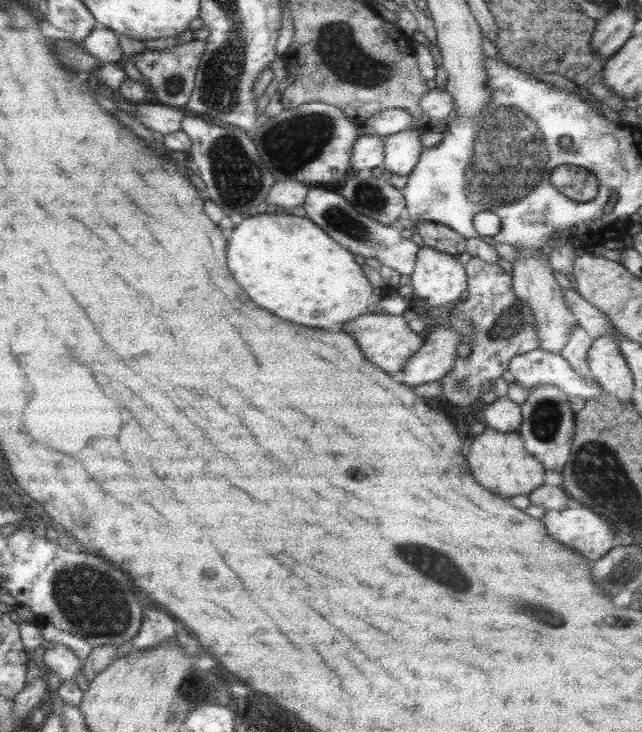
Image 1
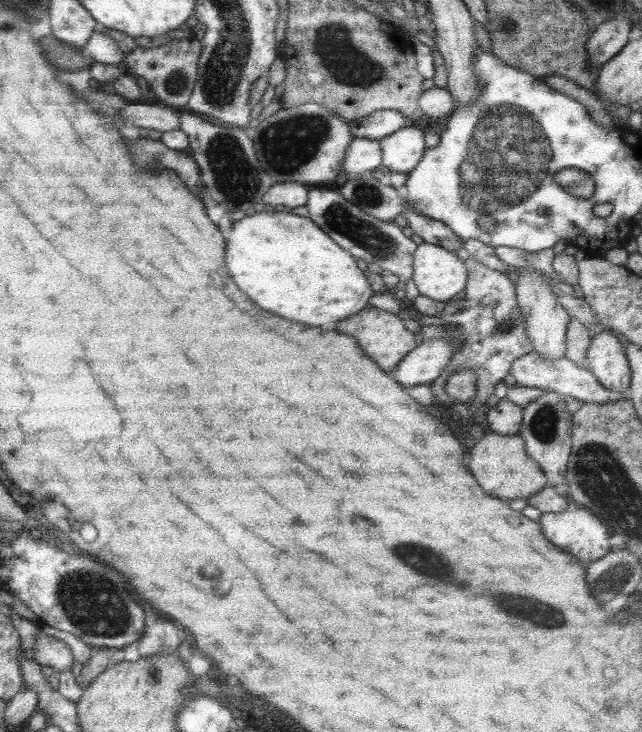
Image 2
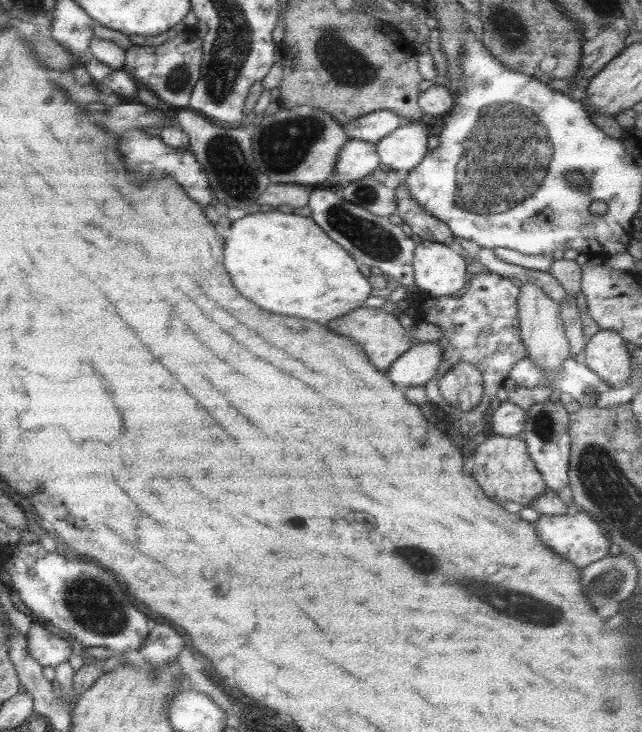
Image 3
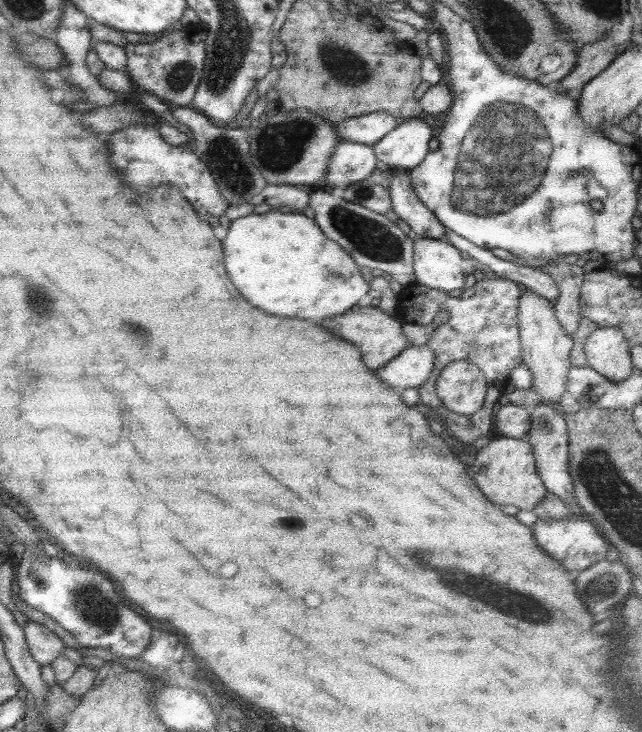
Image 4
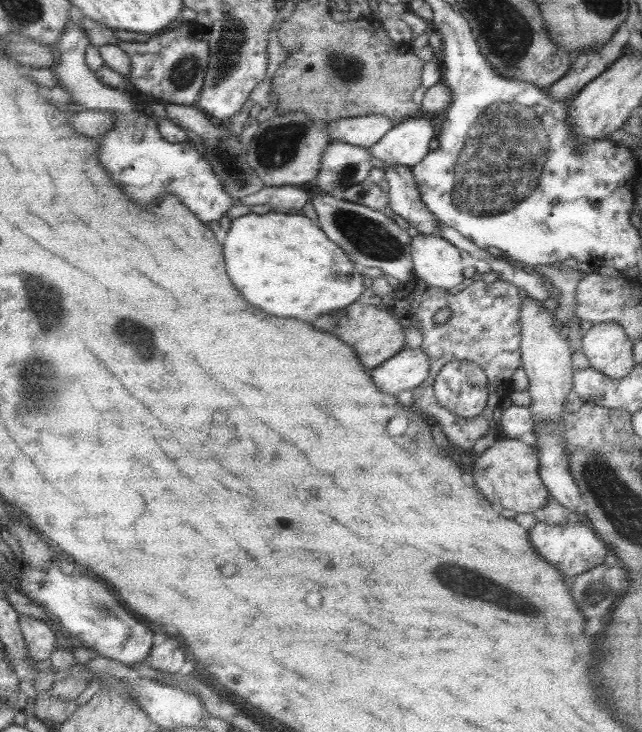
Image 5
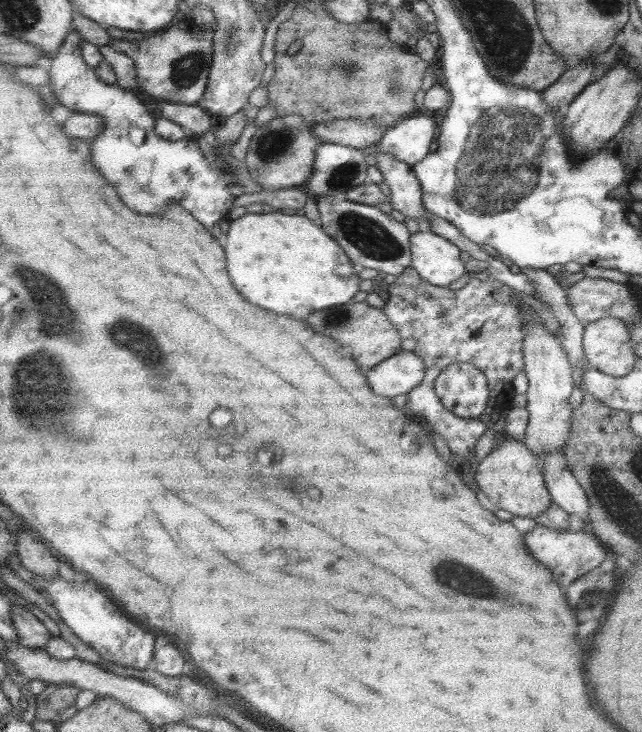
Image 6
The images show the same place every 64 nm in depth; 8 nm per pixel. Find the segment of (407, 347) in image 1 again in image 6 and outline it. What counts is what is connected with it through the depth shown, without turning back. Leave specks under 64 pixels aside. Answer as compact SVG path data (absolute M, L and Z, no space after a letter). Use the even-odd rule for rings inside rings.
M351 300L345 304L337 304L317 311L305 320L305 324L313 332L319 332L321 336L331 336L343 349L343 355L353 358L363 374L400 351L399 345L403 341L399 339L397 329L387 320L381 309L369 306L364 301Z

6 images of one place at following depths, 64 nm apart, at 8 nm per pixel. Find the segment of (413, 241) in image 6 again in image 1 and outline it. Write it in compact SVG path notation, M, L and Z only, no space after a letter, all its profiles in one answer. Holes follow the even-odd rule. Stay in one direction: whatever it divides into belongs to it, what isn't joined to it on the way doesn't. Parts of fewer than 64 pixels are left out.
M425 246L420 248L413 272L408 277L410 278L408 285L412 290L410 296L427 302L427 306L432 308L457 302L463 290L466 290L466 272L457 258Z

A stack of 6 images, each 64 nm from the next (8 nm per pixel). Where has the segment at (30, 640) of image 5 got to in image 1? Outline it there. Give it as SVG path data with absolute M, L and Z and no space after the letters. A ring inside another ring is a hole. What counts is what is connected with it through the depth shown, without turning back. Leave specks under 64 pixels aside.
M47 642L41 662L47 670L57 674L59 683L67 680L73 681L76 674L81 671L82 662L79 657L60 643Z

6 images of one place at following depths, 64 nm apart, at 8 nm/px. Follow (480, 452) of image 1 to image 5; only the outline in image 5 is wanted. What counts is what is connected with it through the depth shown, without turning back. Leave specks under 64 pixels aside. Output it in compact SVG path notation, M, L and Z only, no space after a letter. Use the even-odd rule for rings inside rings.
M499 439L475 457L472 480L474 487L487 502L500 509L513 510L516 514L533 514L543 507L548 492L538 475L536 449L519 439Z

